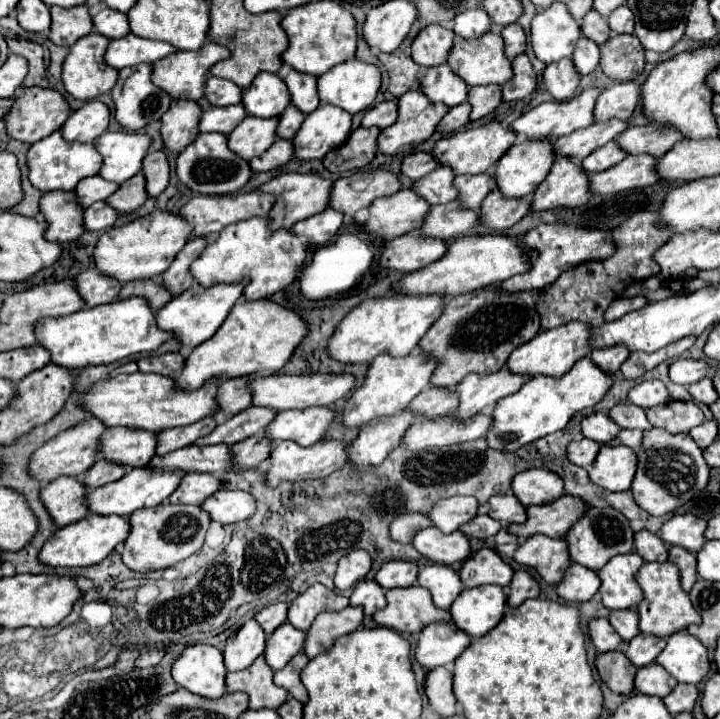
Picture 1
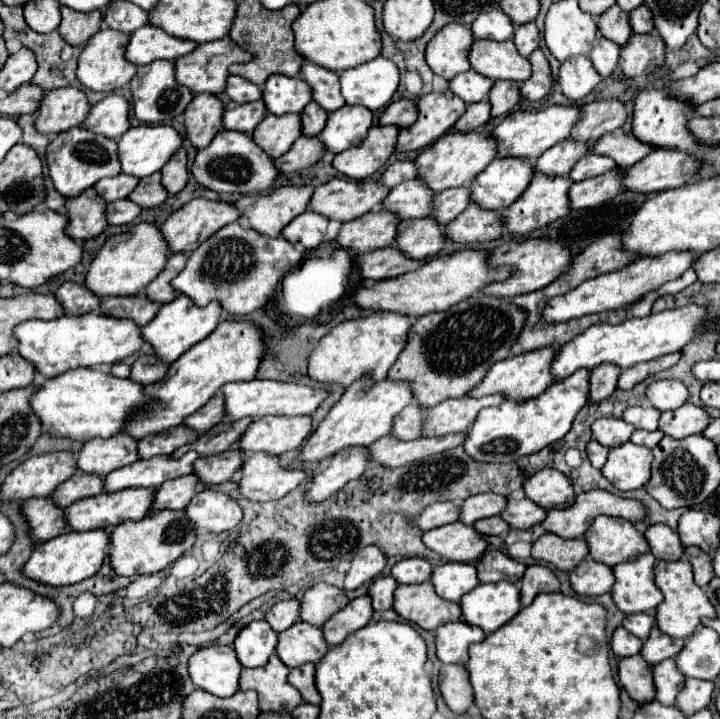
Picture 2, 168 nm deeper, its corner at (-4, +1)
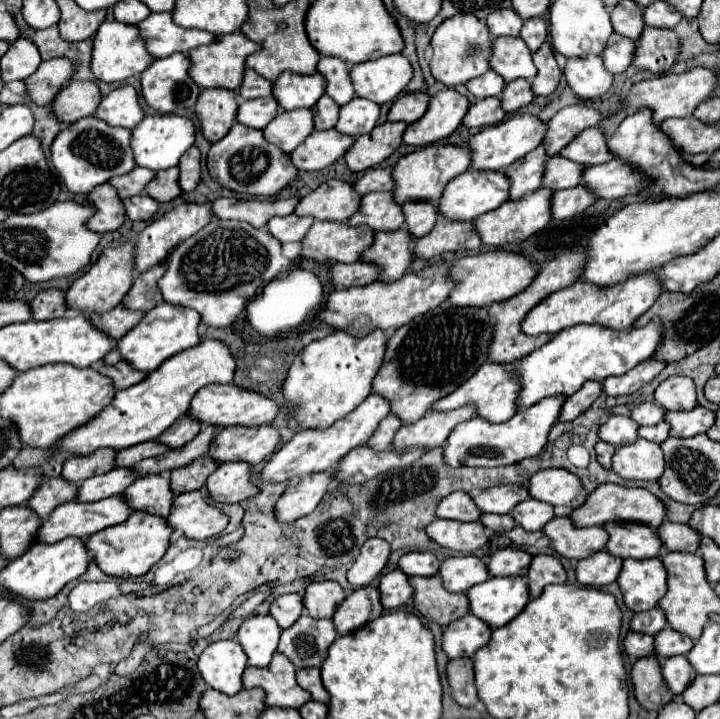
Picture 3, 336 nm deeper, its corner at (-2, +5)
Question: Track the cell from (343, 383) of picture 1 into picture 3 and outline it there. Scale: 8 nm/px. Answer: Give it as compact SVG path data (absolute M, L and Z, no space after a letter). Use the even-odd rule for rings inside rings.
M211 384L211 386L203 386L203 390L195 394L195 398L191 400L189 414L201 422L215 424L221 428L233 424L259 426L259 424L269 424L277 418L279 404L265 394L255 394L255 390L239 390L239 386L233 384Z

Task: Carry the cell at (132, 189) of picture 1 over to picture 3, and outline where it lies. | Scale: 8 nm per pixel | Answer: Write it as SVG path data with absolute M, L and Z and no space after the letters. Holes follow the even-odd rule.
M167 168L159 170L157 176L145 186L145 194L155 198L157 202L171 202L181 194L181 188L177 184L179 170L177 168Z

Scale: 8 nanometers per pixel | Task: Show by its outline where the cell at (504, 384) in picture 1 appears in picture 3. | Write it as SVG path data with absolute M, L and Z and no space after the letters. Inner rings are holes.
M461 406L459 410L447 410L447 412L435 412L427 410L427 414L411 424L411 426L401 426L401 430L395 434L393 448L403 450L409 446L421 446L421 448L437 448L443 446L447 440L447 434L463 422L475 416L475 406Z

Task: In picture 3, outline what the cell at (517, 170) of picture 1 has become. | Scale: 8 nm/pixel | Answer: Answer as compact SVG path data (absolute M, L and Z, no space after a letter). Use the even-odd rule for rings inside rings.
M467 170L447 184L439 202L439 212L441 216L451 220L475 220L477 216L501 206L505 200L509 198L507 198L507 178L503 178L503 172Z

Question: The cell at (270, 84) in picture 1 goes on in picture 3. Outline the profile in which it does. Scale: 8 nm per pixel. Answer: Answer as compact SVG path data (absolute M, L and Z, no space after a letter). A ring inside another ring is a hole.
M283 72L273 82L273 96L283 110L311 108L325 94L325 78L315 74Z

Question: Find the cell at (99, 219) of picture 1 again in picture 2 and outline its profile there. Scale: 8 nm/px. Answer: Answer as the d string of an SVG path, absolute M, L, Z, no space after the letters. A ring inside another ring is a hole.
M117 200L117 202L109 202L107 204L107 218L109 224L131 224L139 214L143 212L143 208L131 200Z

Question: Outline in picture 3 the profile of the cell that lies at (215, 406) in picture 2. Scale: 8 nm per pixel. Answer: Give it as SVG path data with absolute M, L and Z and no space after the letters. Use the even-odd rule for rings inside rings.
M185 414L159 436L159 442L167 444L169 448L181 448L189 440L193 440L199 434L199 430L201 430L201 422L191 422L191 418L187 418Z

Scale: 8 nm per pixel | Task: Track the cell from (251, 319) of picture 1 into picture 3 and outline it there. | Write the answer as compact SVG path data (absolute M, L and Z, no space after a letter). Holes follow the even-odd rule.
M207 338L201 340L197 346L193 346L191 350L185 350L183 354L175 354L175 358L169 358L167 362L163 362L163 366L159 366L159 370L153 370L151 374L147 374L147 378L131 388L119 390L113 398L113 402L103 410L103 414L99 414L97 418L93 418L91 422L87 422L85 426L81 426L79 430L73 430L71 434L67 434L67 438L63 438L57 448L65 450L69 456L71 454L89 454L97 448L129 448L147 440L157 440L177 418L181 418L183 414L187 414L187 406L191 406L191 398L197 394L199 388L207 386L207 384L229 384L235 378L235 356L231 354L229 346L219 342L217 338Z

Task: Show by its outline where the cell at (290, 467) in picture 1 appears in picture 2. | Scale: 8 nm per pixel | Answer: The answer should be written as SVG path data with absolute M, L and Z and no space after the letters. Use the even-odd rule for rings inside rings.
M249 454L241 464L237 484L243 498L269 502L283 498L303 478L305 474L301 470L283 470L279 458L269 458L269 454Z

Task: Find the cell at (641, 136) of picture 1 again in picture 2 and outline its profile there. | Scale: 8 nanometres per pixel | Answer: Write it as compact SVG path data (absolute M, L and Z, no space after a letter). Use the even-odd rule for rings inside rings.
M621 128L615 132L603 134L589 150L589 154L601 154L601 156L613 158L617 166L633 166L633 162L639 162L649 152L651 148L645 148L641 142L637 142L637 138L633 138L631 134L625 134Z

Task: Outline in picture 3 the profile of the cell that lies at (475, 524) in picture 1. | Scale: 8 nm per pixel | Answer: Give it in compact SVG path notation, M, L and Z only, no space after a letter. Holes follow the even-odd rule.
M481 514L479 522L481 522L485 528L489 528L489 530L493 530L493 532L497 532L497 534L509 532L509 530L513 530L513 526L515 526L515 520L513 520L509 514L505 514L505 516L499 516L499 514Z

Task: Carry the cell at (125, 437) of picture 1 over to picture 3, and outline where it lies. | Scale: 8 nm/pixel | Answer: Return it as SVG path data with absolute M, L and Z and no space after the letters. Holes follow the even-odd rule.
M95 450L87 456L69 456L63 464L63 478L69 482L81 482L95 474L103 474L115 466L117 450Z

